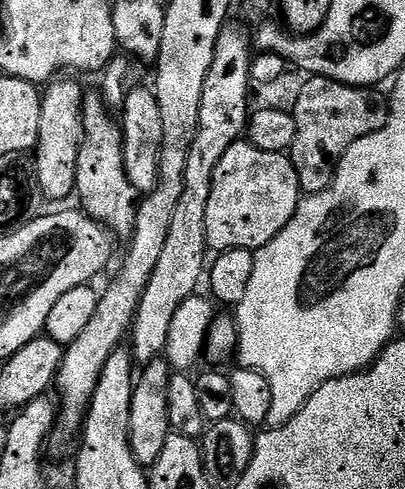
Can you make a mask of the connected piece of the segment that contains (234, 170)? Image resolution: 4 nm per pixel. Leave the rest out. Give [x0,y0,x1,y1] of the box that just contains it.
[206,138,302,254]

